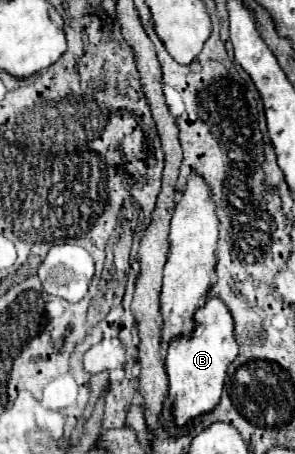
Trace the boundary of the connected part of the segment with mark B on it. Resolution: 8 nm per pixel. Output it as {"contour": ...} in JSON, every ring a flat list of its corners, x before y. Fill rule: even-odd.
{"contour":[[211,297,197,313,195,313,195,331,193,335,173,339,167,347,165,367,169,375,169,399,173,403,173,415,177,425,187,423,193,417,209,413,221,397,223,383,227,377,229,363,239,355,239,345,235,343,235,319,231,319,231,311,219,297]]}

